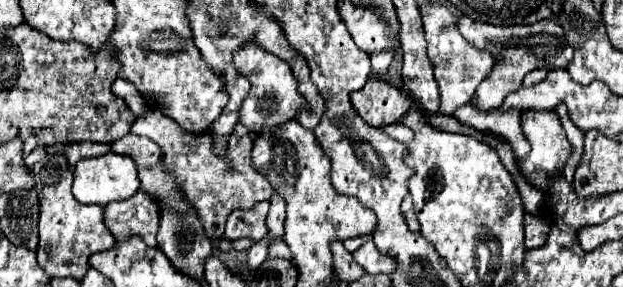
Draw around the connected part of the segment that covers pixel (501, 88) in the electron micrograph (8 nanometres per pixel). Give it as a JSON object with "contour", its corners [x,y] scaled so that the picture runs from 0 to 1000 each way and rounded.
{"contour":[[[740,59],[737,66],[737,108],[743,115],[743,129],[769,171],[782,171],[788,192],[795,192],[795,171],[807,171],[807,226],[795,226],[791,254],[782,282],[775,282],[775,296],[769,296],[766,324],[762,324],[762,373],[769,387],[795,387],[804,373],[807,345],[836,303],[836,282],[843,268],[843,254],[862,240],[862,233],[875,233],[875,240],[907,240],[917,206],[920,206],[920,164],[910,150],[907,136],[907,101],[888,73],[888,66],[875,66],[875,73],[862,73],[856,87],[827,87],[827,94],[795,94],[785,80],[772,80],[772,73],[759,73],[753,59]]]}

